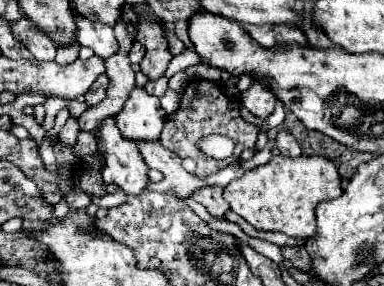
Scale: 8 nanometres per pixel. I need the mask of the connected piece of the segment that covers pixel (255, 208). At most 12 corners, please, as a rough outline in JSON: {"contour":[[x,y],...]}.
{"contour":[[273,156],[225,186],[263,232],[315,236],[315,208],[343,194],[323,156]]}

